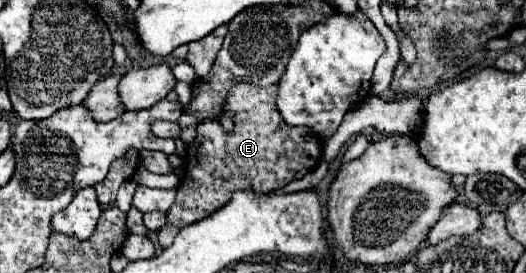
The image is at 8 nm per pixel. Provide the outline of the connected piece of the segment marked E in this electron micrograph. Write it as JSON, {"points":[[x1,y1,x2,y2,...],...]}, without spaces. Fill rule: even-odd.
{"points":[[235,83,235,87,227,91,221,113,233,119,233,133,225,133,217,117,205,119,197,125,197,137,187,145,183,157,185,169,177,187,175,203,167,211,167,219,171,221,157,231,161,247,167,249,185,225,197,223,225,207,235,191,247,189,255,195,265,195,295,179,303,179,319,165,323,153,321,137,309,131,309,127,291,127,283,123,275,99,277,83,271,87]]}

